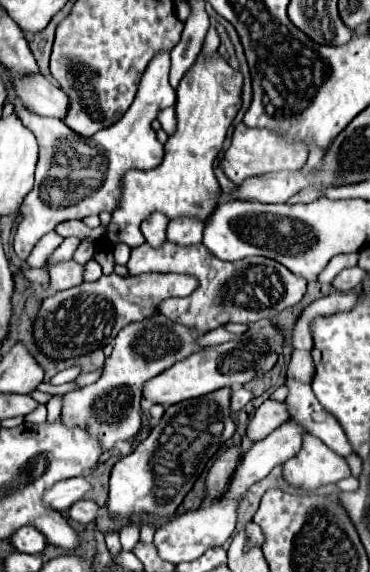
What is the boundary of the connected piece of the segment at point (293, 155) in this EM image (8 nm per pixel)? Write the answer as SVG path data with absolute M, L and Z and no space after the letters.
M239 123L233 131L231 145L219 159L219 167L225 171L225 175L235 183L243 183L247 177L263 175L269 171L281 171L281 169L301 169L307 163L307 147L303 143L283 143L283 135L275 135L275 131L263 129L247 129L245 123Z

